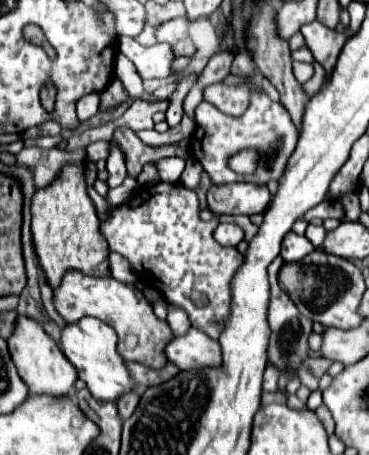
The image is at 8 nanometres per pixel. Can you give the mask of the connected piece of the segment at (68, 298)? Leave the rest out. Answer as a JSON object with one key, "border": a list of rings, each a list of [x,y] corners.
{"border":[[[68,270],[52,296],[56,312],[66,320],[78,320],[80,316],[94,316],[110,324],[118,334],[118,352],[124,360],[134,360],[150,368],[166,364],[164,344],[172,338],[168,322],[158,320],[152,312],[152,304],[130,284],[118,282],[112,276],[86,276],[80,270]]]}

